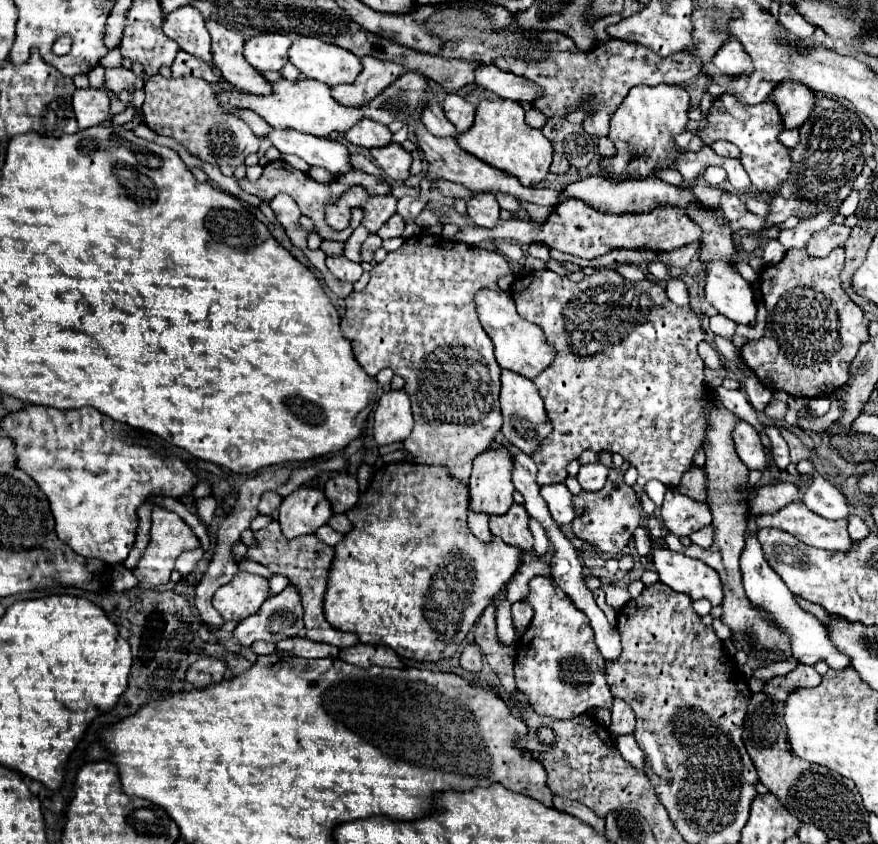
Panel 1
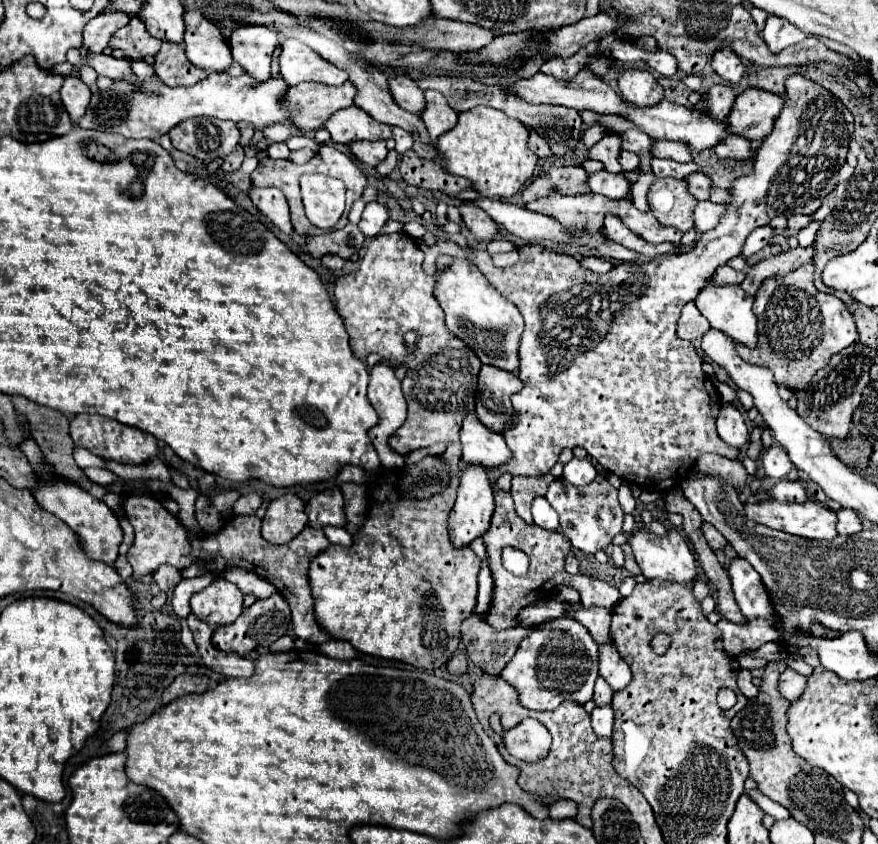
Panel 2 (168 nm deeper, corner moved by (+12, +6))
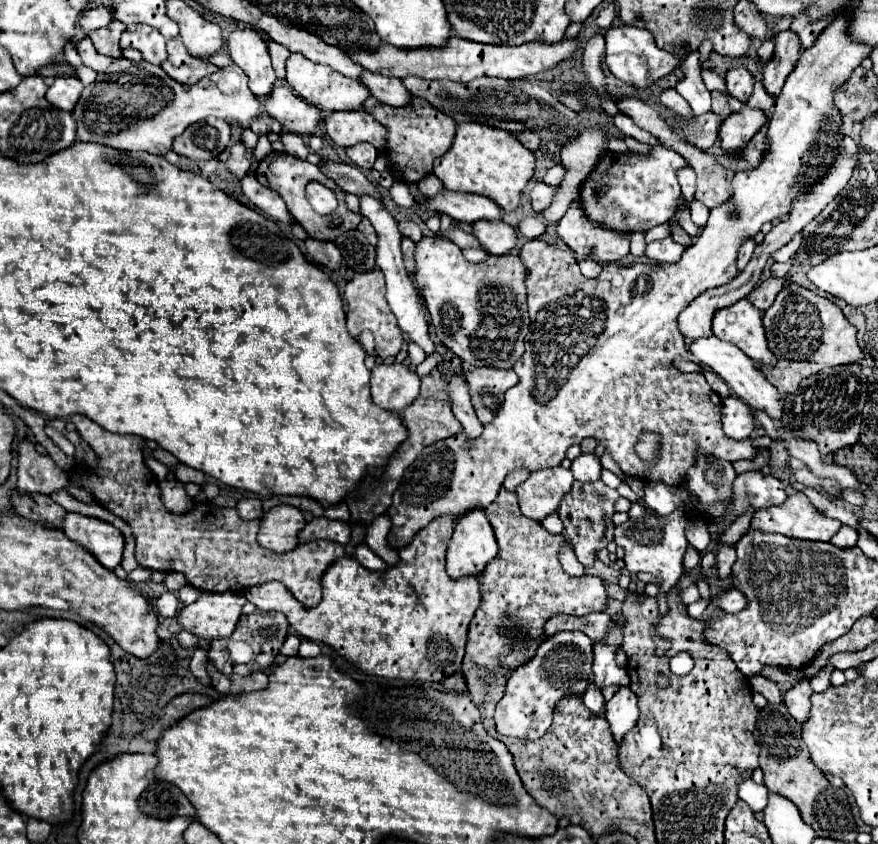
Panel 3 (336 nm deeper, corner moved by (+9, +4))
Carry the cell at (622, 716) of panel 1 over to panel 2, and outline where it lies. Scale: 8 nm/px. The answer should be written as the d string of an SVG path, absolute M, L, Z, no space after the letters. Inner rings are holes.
M597 678L595 682L595 694L593 694L593 702L601 708L601 706L609 706L613 698L613 690L611 686L607 686L607 682L603 678Z

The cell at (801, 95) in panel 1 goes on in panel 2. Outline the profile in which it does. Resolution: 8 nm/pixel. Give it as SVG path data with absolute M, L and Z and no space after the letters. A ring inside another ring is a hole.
M747 88L737 96L735 106L729 114L729 122L735 126L735 134L747 140L765 138L771 132L781 110L783 96L761 88Z

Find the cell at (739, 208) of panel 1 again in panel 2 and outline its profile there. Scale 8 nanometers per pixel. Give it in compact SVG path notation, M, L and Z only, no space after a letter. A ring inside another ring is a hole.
M695 172L687 178L687 184L691 188L691 194L695 194L697 200L709 200L711 190L713 190L713 180L711 176L703 174L703 172Z

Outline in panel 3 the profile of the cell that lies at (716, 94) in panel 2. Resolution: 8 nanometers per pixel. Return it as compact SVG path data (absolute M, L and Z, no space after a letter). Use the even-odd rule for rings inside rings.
M706 112L696 118L690 118L686 120L682 129L685 129L686 137L689 138L691 132L692 144L702 148L702 150L708 150L716 138L718 138L718 126L720 126L722 118L714 112Z

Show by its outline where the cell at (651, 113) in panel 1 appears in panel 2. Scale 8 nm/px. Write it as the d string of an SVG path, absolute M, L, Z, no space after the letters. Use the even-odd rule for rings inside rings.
M629 70L621 74L619 94L635 108L651 108L665 98L663 86L647 70Z

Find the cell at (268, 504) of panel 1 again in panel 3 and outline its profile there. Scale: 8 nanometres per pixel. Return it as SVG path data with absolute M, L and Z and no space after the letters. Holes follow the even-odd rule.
M244 498L244 500L240 500L238 504L236 504L236 510L238 510L238 514L240 514L240 518L242 520L258 520L258 518L262 518L262 500L258 500L258 498Z

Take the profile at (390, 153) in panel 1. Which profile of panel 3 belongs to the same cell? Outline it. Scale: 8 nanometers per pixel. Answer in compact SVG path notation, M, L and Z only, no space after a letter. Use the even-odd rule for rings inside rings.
M362 142L362 144L358 144L358 146L350 146L350 148L346 148L346 156L352 160L354 166L370 170L372 164L374 164L374 160L376 160L376 156L378 156L378 152L376 152L374 146Z

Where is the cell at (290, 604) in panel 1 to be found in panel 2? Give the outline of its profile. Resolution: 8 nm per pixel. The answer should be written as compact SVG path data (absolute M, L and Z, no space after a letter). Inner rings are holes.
M275 592L273 596L269 596L265 600L257 600L253 606L245 608L243 614L233 624L219 626L215 630L215 634L213 634L213 644L219 650L225 650L225 652L231 652L233 650L239 656L245 656L253 648L257 648L259 642L275 642L277 638L281 638L283 634L287 634L289 624L291 624L289 604L287 604L287 600L279 592Z

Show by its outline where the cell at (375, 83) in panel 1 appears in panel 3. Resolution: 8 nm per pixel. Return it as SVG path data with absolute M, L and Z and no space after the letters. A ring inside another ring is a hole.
M286 86L272 88L270 96L264 102L264 108L266 114L278 120L288 132L306 134L306 136L312 134L312 130L318 126L318 118L328 116L328 112L322 112L312 104L306 104Z

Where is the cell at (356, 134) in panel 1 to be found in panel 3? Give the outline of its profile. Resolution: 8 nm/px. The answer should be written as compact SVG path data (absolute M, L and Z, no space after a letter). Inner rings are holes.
M354 110L354 112L334 112L324 118L326 132L342 148L368 142L376 146L378 150L384 148L386 144L386 128L378 124L368 112L364 110Z

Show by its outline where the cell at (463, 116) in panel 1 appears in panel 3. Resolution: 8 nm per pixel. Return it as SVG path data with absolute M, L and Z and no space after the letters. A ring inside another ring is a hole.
M370 96L364 102L362 108L368 114L372 114L386 128L386 154L388 154L388 162L396 170L400 182L406 182L406 184L420 182L424 176L428 176L432 172L434 158L446 154L448 148L452 146L452 138L456 134L456 122L450 116L430 108L426 104L426 100L412 98L408 106L394 108L394 106L378 104L378 100L374 100Z

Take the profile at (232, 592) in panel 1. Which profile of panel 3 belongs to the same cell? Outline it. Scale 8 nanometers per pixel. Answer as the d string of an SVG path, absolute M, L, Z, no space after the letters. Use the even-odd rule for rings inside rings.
M202 592L196 602L180 610L178 624L196 638L208 642L214 638L228 638L242 616L244 602L244 596L234 596L230 592L226 592L226 596Z

